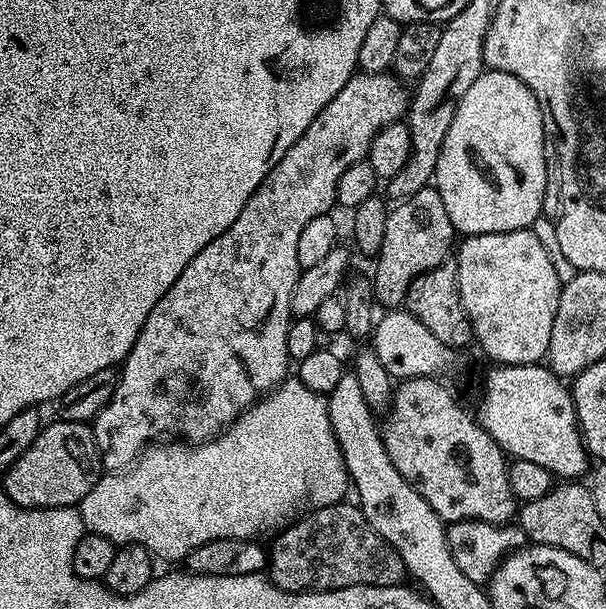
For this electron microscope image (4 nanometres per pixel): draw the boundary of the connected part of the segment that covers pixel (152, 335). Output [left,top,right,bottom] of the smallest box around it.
[92,71,410,473]

